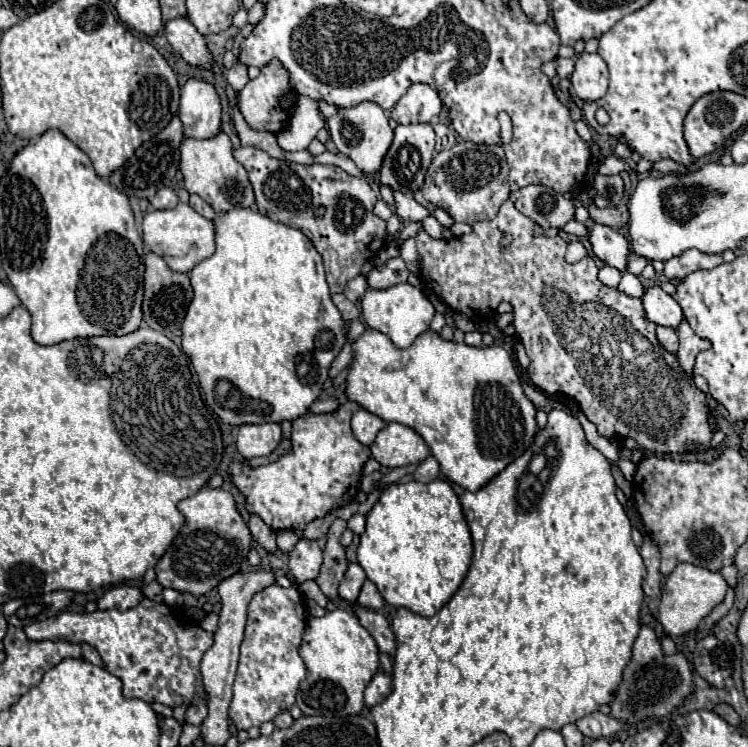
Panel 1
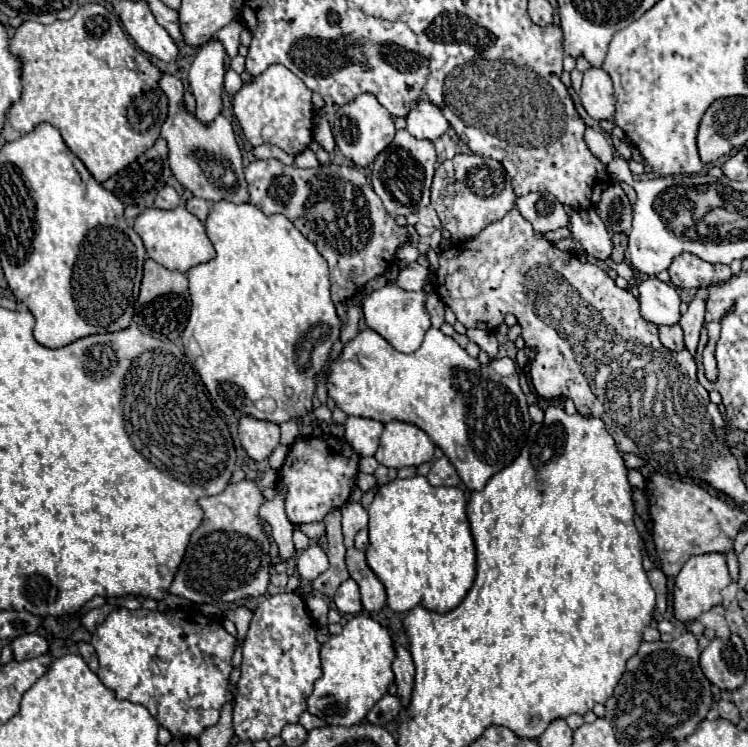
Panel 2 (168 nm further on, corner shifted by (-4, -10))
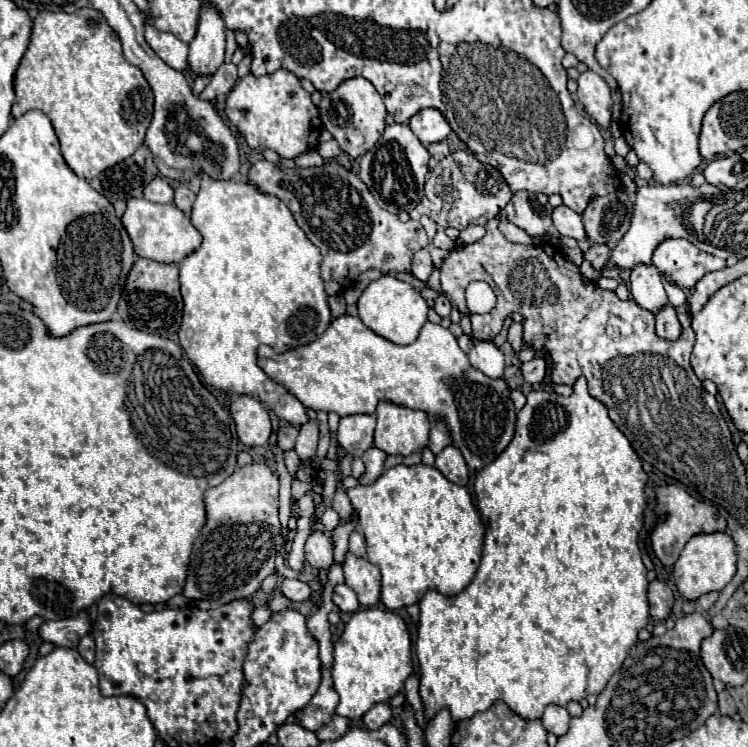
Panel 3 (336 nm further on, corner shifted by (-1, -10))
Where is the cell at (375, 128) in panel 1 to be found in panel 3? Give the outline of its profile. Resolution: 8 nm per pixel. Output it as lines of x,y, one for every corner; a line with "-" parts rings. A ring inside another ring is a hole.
351,78
351,80
345,80
337,90
333,90
329,94
323,94
323,100
319,104
319,116
321,116
323,126
339,142
341,150
347,152
353,158
359,158
367,150
371,150
377,144
377,140
381,138
381,134
385,130
387,110
385,110
385,104
383,104
381,96
377,94
377,90
373,88
373,84
369,80
-
351,130
355,130
357,136
349,136

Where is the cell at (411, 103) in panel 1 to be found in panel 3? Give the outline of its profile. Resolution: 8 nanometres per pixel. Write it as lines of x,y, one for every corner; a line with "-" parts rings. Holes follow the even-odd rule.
425,108
421,112
417,112
411,120
409,126
413,130
413,134
423,142
423,144
433,144
433,142
441,142
449,136
451,128
447,124
447,120
443,118
443,114
435,108

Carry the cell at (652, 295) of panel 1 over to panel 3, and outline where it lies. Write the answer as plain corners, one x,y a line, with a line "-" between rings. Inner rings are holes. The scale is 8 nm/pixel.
635,266
629,278
629,290
633,300
653,314
661,310
661,306
669,304
667,292
661,282
661,272
655,266

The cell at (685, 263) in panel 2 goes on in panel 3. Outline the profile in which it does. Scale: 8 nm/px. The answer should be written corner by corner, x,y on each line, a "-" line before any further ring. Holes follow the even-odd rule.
665,240
653,252
653,264
679,288
693,288
705,274
725,268
725,260
697,250
689,240

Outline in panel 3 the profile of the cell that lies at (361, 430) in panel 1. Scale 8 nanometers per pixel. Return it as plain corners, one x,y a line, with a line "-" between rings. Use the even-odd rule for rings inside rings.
371,414
343,416
339,422
337,442
351,456
363,456
365,450
373,446
373,432
375,432
375,416

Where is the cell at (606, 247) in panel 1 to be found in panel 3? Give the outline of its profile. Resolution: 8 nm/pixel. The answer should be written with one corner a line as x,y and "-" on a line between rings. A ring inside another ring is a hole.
559,206
553,210
553,224
561,236
569,236
577,242
589,240
589,238
585,238
585,226
581,222
581,216
567,206

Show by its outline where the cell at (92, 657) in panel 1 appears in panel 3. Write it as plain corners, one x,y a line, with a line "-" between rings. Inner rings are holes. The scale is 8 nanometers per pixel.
85,636
85,638
79,642
77,650
79,650
79,654
81,654
89,664
95,662
95,642
93,642
91,636

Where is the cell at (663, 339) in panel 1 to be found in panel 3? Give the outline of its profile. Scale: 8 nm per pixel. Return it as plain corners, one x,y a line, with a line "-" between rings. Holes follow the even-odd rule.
667,304
663,310
657,312
657,324
655,324
657,336
661,336
665,340
677,340
681,336
681,330
683,328
681,328
675,308
671,304

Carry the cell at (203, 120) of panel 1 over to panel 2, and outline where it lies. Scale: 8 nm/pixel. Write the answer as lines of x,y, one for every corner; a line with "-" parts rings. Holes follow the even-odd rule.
220,40
206,42
196,54
190,68
190,88
196,96
196,116
202,122
212,122
222,108
226,50

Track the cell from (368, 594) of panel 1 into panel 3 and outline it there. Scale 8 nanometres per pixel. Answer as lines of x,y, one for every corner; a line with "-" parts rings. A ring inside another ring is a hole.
347,552
343,562
343,572
345,572
345,584
355,590
361,606
369,608
379,602
381,572
377,566
373,566
365,558
357,558
351,552

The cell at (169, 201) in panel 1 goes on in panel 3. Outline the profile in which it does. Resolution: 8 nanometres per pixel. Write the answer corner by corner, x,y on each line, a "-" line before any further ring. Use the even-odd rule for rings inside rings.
157,176
149,186
145,186
143,196
149,202
157,202
157,204
171,204
173,202
173,188
169,186
169,182
163,176

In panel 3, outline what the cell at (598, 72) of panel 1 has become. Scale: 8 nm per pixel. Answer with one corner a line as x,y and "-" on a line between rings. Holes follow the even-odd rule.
591,70
583,72
577,82
579,82
577,96
579,96
579,100
583,102
585,112
587,112
599,126
609,128
609,124
611,124
611,120
609,120
609,110
611,110
611,108
609,108
609,92
611,92
611,88
607,86
607,82
605,82
599,74
595,74
595,72
591,72

